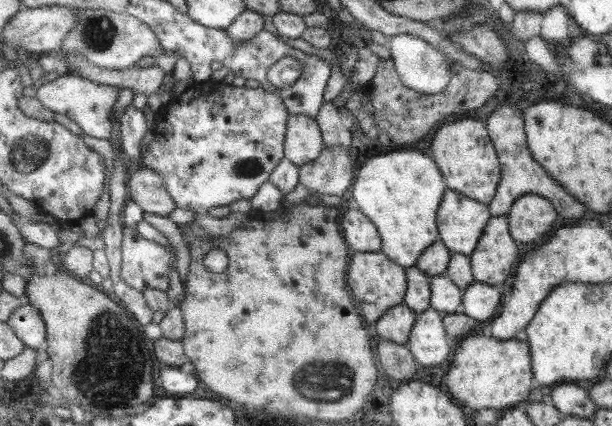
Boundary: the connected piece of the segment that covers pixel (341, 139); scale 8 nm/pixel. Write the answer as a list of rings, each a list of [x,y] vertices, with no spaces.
[[[333,101],[325,102],[316,121],[320,129],[326,146],[337,148],[344,146],[347,150],[353,144],[353,132],[351,132],[348,121],[342,115],[340,109],[334,105]]]

